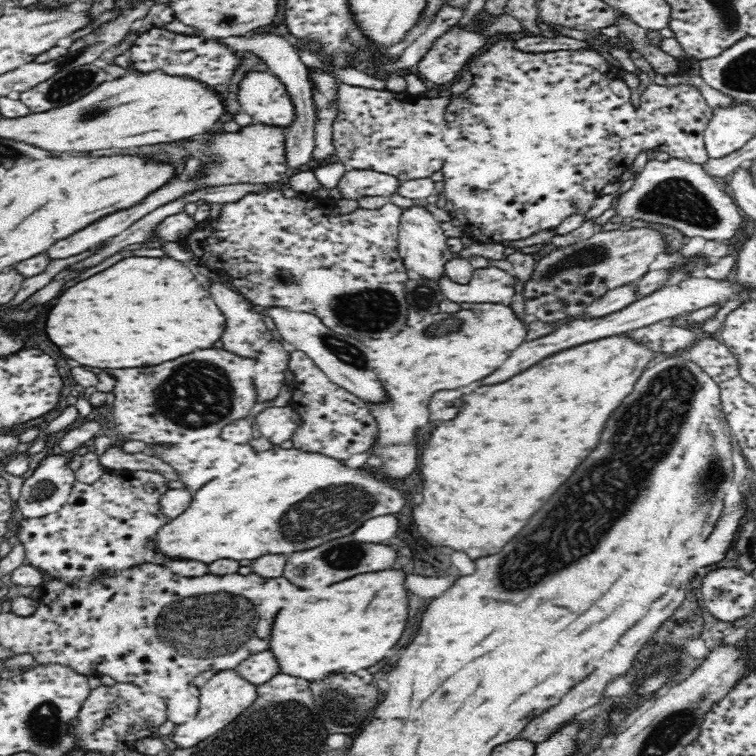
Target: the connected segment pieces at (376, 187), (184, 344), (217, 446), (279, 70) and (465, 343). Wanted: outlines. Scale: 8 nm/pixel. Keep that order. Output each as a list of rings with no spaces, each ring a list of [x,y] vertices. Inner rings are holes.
[[[354,169],[344,173],[344,176],[339,180],[336,190],[340,190],[343,198],[352,198],[354,200],[358,200],[363,196],[391,196],[397,192],[399,181],[396,177],[389,174]]]
[[[130,256],[114,266],[70,286],[58,298],[58,304],[46,318],[48,338],[62,350],[64,356],[82,366],[96,368],[138,368],[152,366],[198,348],[212,348],[226,328],[222,312],[216,308],[208,290],[198,284],[196,276],[178,260]]]
[[[221,436],[216,438],[204,438],[198,442],[184,442],[184,444],[171,444],[171,448],[166,448],[160,452],[160,458],[166,463],[172,465],[177,473],[180,473],[180,481],[184,484],[184,488],[190,492],[196,492],[199,488],[206,485],[214,478],[224,477],[224,474],[230,474],[232,470],[236,470],[240,464],[246,464],[256,450],[246,444],[232,443]]]
[[[272,32],[252,34],[252,36],[230,36],[230,38],[222,38],[220,42],[230,46],[234,52],[251,52],[256,55],[266,63],[269,72],[284,83],[295,110],[294,122],[284,133],[284,137],[286,137],[286,142],[284,142],[286,163],[290,168],[299,169],[302,164],[310,162],[314,150],[317,116],[315,115],[316,108],[312,98],[313,88],[310,80],[308,80],[310,68],[301,62],[297,48],[290,44],[284,35],[272,34]]]
[[[492,303],[492,304],[474,304],[472,310],[460,309],[460,312],[443,313],[442,311],[430,316],[424,316],[420,322],[414,326],[404,326],[398,336],[388,336],[384,340],[374,340],[378,348],[374,348],[374,371],[378,375],[378,380],[388,393],[386,402],[368,402],[368,409],[378,423],[378,436],[374,446],[370,448],[370,455],[379,455],[383,458],[383,463],[378,468],[378,476],[381,473],[386,478],[406,478],[410,472],[416,470],[418,466],[418,450],[414,442],[414,432],[416,428],[424,426],[428,422],[428,402],[430,396],[438,390],[456,390],[462,384],[474,382],[484,378],[486,374],[494,372],[508,356],[512,350],[516,350],[524,340],[526,340],[526,324],[516,314],[510,304]]]

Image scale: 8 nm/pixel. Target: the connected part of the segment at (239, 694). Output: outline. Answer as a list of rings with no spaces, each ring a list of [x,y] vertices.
[[[234,669],[218,671],[208,679],[206,684],[202,685],[202,688],[199,688],[197,714],[186,723],[175,726],[172,741],[176,743],[178,748],[192,748],[215,732],[222,730],[233,720],[236,720],[258,698],[257,687],[254,683],[240,676],[238,671],[234,671]]]

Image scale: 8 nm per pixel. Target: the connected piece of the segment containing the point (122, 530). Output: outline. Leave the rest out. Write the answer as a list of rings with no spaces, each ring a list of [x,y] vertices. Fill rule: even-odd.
[[[110,470],[102,474],[102,478],[94,484],[85,484],[84,482],[79,482],[76,480],[74,482],[74,488],[70,491],[70,496],[66,500],[66,504],[62,504],[56,512],[50,512],[48,516],[42,516],[40,518],[25,518],[19,519],[17,522],[17,533],[15,534],[13,541],[20,541],[22,547],[25,550],[25,558],[28,560],[28,564],[39,568],[41,571],[48,572],[50,576],[56,580],[61,580],[74,588],[88,588],[94,578],[100,578],[100,576],[110,576],[112,572],[120,572],[120,570],[126,570],[126,568],[132,568],[136,564],[142,564],[144,562],[144,553],[147,550],[152,551],[153,541],[157,536],[159,527],[168,524],[170,519],[161,512],[160,500],[166,491],[170,491],[170,486],[168,486],[169,481],[156,472],[149,472],[148,470],[140,470],[138,472],[128,471],[128,470]]]

